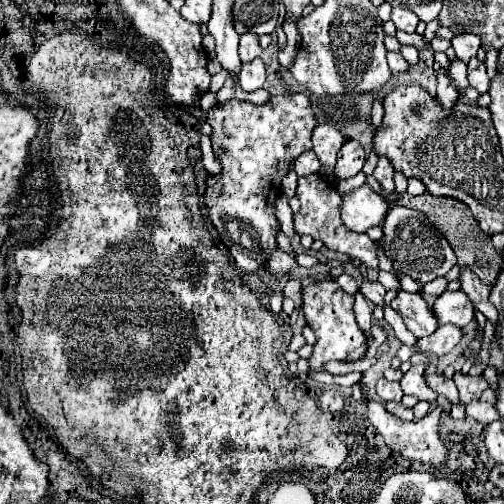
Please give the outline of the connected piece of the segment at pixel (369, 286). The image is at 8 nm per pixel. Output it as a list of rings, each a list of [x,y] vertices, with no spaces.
[[[362,278],[360,282],[360,292],[372,300],[374,304],[384,304],[384,294],[386,294],[386,288],[380,284],[380,282],[370,282],[366,278]]]

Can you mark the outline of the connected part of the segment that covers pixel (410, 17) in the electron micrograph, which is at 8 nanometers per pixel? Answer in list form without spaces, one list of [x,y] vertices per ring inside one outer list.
[[[394,8],[390,20],[396,24],[398,30],[404,30],[404,32],[414,32],[418,26],[418,18],[404,8]]]

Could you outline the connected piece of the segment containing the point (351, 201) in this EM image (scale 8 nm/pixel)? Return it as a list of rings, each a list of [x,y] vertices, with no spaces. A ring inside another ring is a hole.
[[[366,184],[342,198],[342,220],[354,232],[366,232],[368,228],[382,226],[388,212],[388,202]]]

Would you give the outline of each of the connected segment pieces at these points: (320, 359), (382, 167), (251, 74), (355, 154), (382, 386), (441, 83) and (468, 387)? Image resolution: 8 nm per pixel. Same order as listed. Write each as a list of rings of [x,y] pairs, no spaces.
[[[322,280],[322,282],[314,282],[310,284],[304,292],[302,292],[302,312],[306,316],[308,326],[314,330],[316,334],[316,344],[314,344],[314,352],[308,360],[312,370],[324,370],[324,364],[330,360],[338,360],[338,362],[354,362],[364,358],[366,350],[368,350],[368,340],[364,336],[364,332],[358,328],[356,318],[354,318],[354,296],[344,292],[336,280]]]
[[[380,156],[380,160],[378,160],[378,166],[376,166],[376,170],[374,170],[374,178],[382,184],[382,188],[384,188],[384,192],[392,192],[394,190],[394,180],[392,180],[392,174],[394,174],[394,168],[392,168],[392,164],[390,164],[390,160],[386,158],[386,156]]]
[[[256,58],[250,64],[242,64],[242,70],[240,70],[240,88],[244,92],[254,92],[254,90],[262,88],[264,80],[266,80],[266,74],[264,74],[264,64],[262,64],[260,58]]]
[[[346,140],[342,150],[338,152],[338,162],[334,166],[336,178],[352,178],[356,176],[364,166],[366,154],[364,148],[356,140]]]
[[[380,378],[378,384],[376,384],[376,394],[382,398],[382,400],[394,400],[394,402],[400,402],[402,400],[402,388],[400,388],[400,382],[388,382],[386,378]]]
[[[443,69],[440,70],[437,76],[436,100],[438,100],[438,104],[440,104],[442,108],[446,108],[446,110],[452,108],[452,106],[458,102],[458,92],[449,84]]]
[[[462,372],[454,374],[454,382],[460,392],[460,402],[466,406],[470,402],[480,400],[480,394],[488,388],[488,384],[480,376],[464,376]]]

